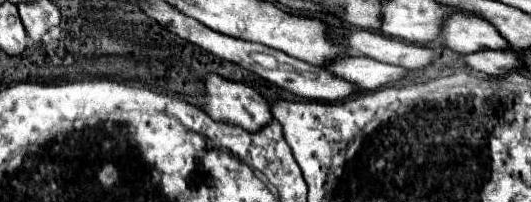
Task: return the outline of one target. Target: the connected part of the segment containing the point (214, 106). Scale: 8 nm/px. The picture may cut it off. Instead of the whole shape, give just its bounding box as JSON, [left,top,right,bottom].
[203,75,273,133]

